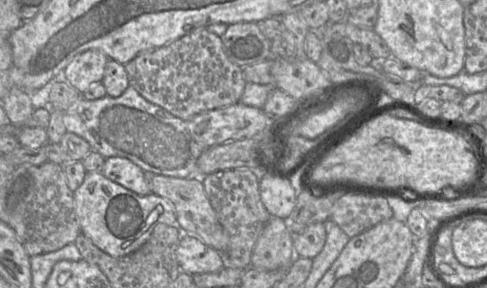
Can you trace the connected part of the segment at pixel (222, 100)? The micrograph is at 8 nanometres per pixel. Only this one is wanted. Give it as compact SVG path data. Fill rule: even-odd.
M206 28L196 29L163 47L142 52L124 66L129 86L147 101L184 121L204 111L240 102L246 84L242 67L229 60L221 38Z

